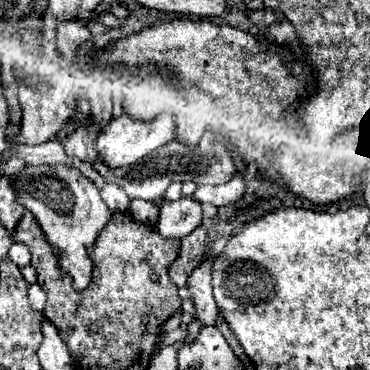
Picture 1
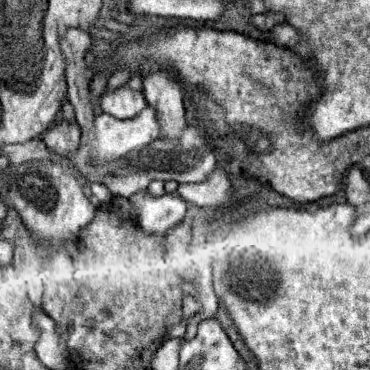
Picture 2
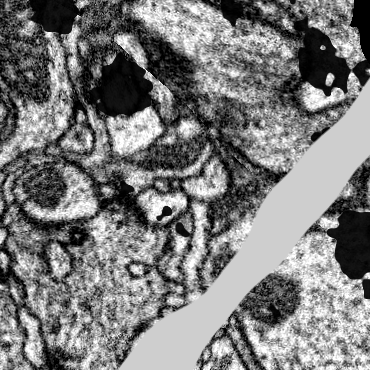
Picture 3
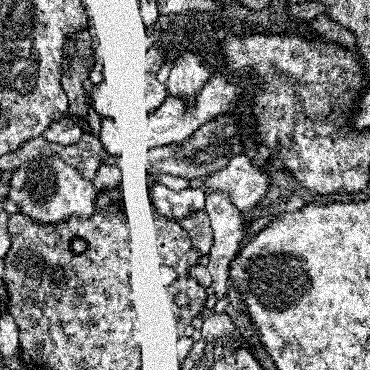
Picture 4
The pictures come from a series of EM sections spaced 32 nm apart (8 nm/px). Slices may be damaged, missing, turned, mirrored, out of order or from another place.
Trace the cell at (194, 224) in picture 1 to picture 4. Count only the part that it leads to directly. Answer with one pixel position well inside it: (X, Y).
(177, 205)

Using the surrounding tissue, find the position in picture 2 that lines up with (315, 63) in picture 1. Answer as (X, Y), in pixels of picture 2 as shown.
(315, 68)

